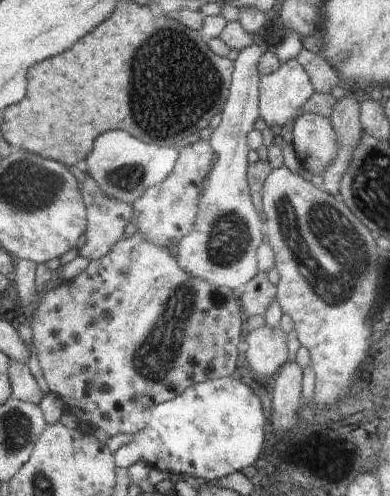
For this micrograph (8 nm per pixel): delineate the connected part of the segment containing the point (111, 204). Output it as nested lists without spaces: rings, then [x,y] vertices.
[[[83,161],[78,170],[82,197],[88,212],[88,229],[86,230],[86,243],[79,249],[79,255],[87,260],[99,260],[107,256],[119,241],[125,238],[125,229],[134,217],[134,205],[111,198],[100,189],[99,183],[86,170],[87,161]]]

